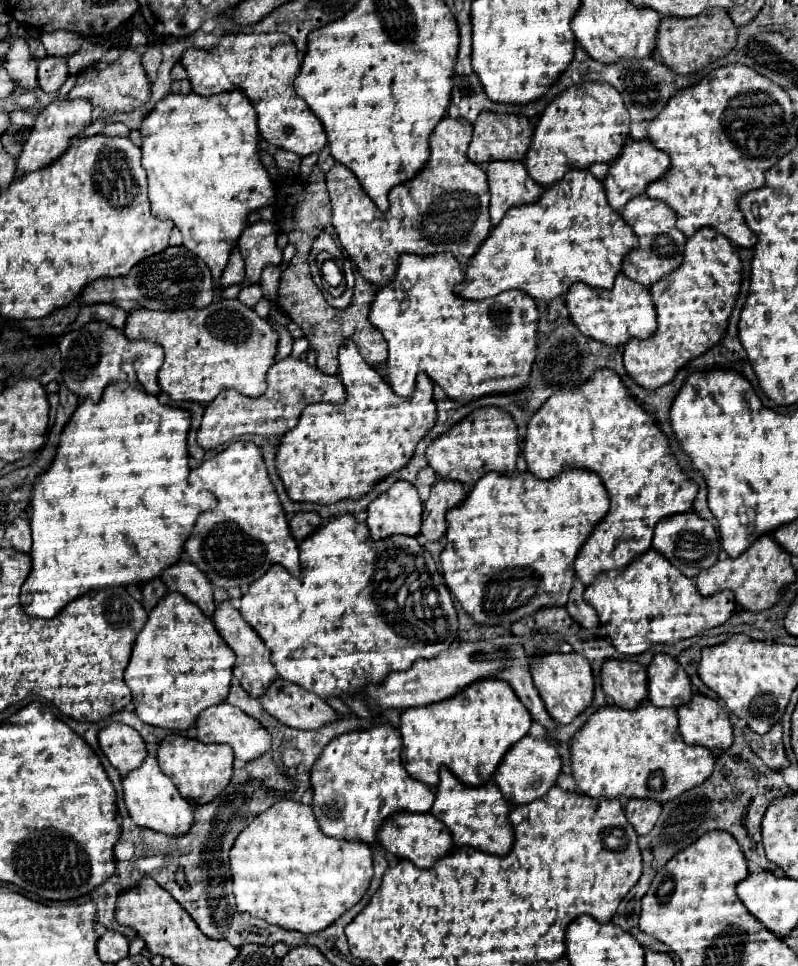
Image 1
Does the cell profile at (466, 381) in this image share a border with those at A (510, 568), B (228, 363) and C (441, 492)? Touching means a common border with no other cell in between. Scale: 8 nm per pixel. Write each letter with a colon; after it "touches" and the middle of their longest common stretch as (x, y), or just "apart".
A: apart
B: apart
C: apart

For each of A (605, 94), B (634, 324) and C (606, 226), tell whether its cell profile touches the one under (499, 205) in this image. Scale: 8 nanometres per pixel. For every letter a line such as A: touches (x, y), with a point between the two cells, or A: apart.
A: touches (530, 175)
B: apart
C: touches (519, 205)

